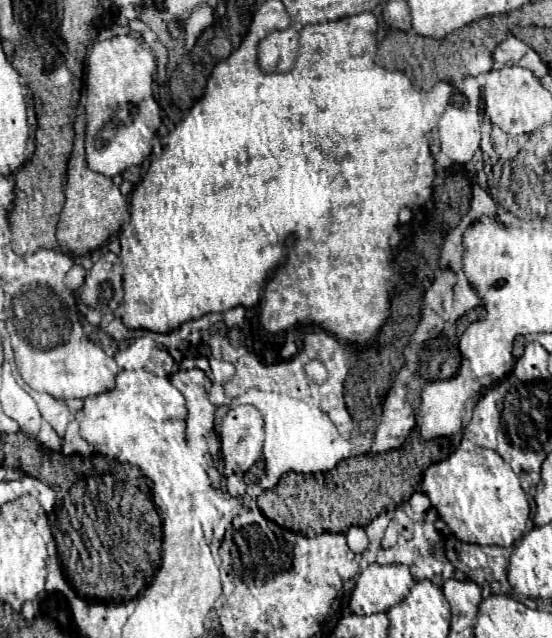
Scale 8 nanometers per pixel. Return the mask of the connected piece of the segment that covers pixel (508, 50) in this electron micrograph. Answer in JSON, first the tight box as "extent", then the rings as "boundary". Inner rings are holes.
{"extent":[494,35,526,65],"boundary":[[[508,35],[496,49],[494,49],[494,61],[500,63],[500,65],[510,65],[510,63],[516,63],[524,53],[526,53],[526,45],[516,39],[514,35]]]}

